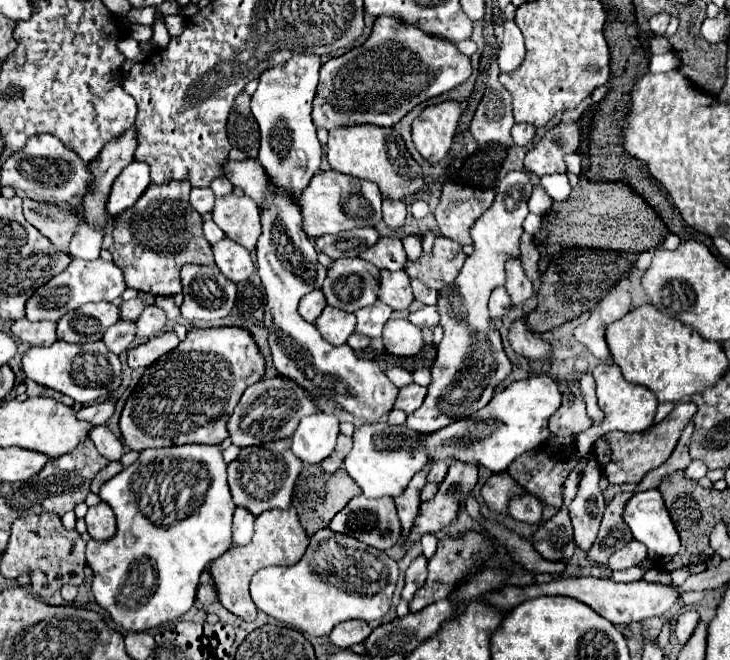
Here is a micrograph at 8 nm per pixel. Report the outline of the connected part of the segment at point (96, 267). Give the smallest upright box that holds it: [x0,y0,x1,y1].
[25,258,125,322]

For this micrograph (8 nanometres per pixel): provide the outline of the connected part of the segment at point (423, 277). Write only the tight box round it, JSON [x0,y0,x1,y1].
[405,236,465,290]

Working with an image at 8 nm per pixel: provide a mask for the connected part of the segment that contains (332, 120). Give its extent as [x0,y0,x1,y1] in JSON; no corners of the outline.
[313,16,471,132]

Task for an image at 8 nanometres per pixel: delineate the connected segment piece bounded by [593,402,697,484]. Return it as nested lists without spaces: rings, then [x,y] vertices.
[[[679,402],[665,420],[661,420],[659,424],[653,424],[645,432],[639,432],[639,434],[607,432],[601,438],[597,438],[593,444],[593,452],[595,452],[595,458],[599,462],[601,474],[609,480],[609,484],[639,484],[641,478],[649,470],[661,466],[671,456],[683,428],[689,424],[695,410],[697,408],[693,402]]]

